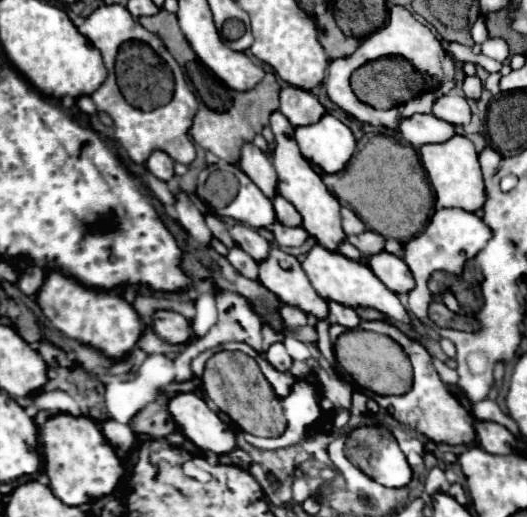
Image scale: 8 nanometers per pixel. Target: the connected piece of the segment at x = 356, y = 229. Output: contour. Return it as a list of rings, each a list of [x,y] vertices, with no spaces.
[[[343,207],[343,209],[341,209],[341,217],[343,217],[343,229],[345,229],[347,235],[365,233],[363,221],[359,221],[359,217],[355,217],[355,213],[351,213],[351,209]]]

